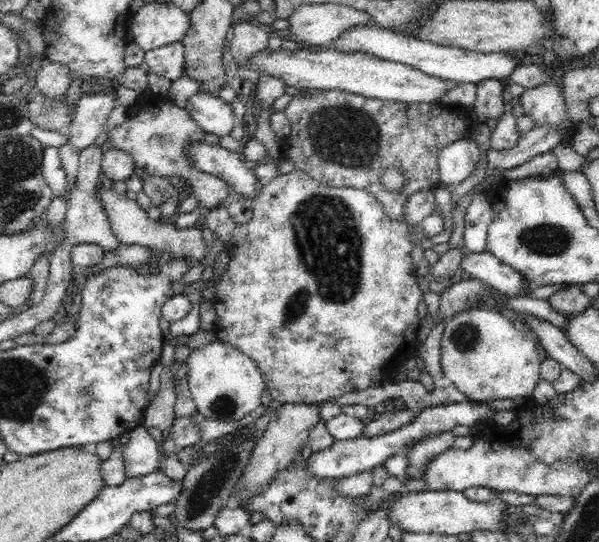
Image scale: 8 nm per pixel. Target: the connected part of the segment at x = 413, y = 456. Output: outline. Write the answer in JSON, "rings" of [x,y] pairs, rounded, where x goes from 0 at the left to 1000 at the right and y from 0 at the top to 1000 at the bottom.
{"rings":[[[745,795],[731,799],[725,804],[716,804],[706,814],[696,815],[683,825],[678,836],[681,852],[684,854],[678,882],[691,882],[698,869],[711,865],[718,858],[718,851],[728,847],[728,839],[748,832],[760,817],[761,803]]]}

